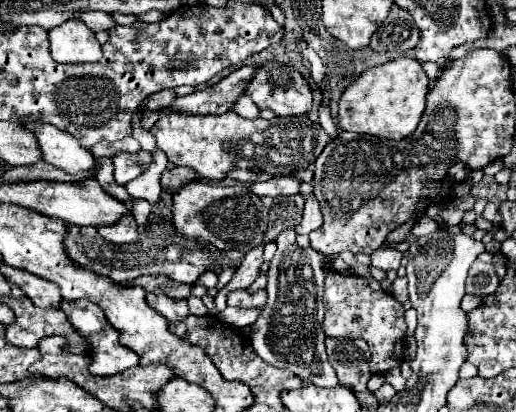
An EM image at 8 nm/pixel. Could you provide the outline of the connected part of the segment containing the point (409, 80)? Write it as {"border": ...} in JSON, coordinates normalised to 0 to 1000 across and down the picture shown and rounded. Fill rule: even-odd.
{"border":[[[773,138],[746,158],[703,172],[657,240],[657,308],[738,337],[785,337],[804,313],[824,269],[831,187],[800,138]]]}

